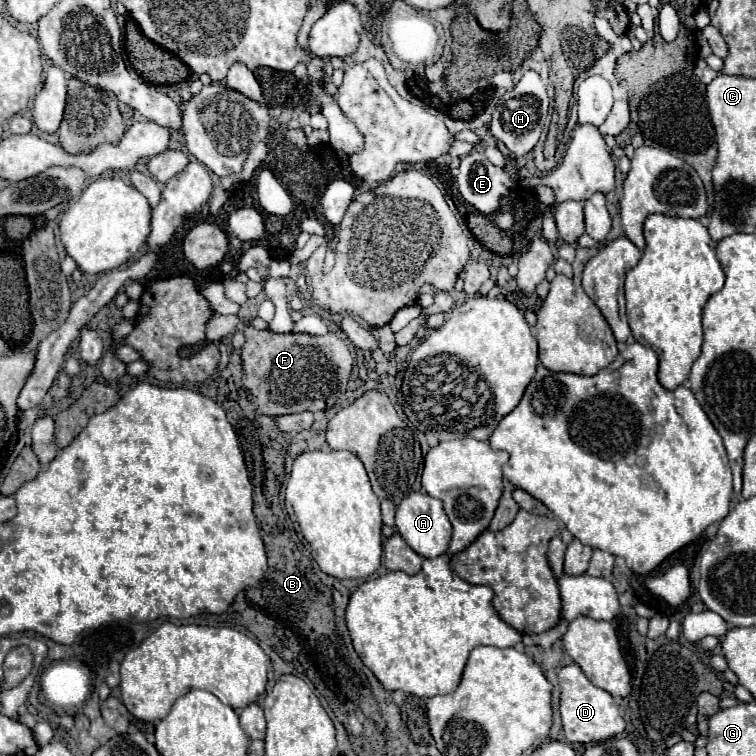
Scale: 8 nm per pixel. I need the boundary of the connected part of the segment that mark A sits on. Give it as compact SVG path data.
M410 492L396 508L396 530L408 542L408 546L424 558L436 558L448 550L452 524L442 508L438 498L428 496L426 492Z

